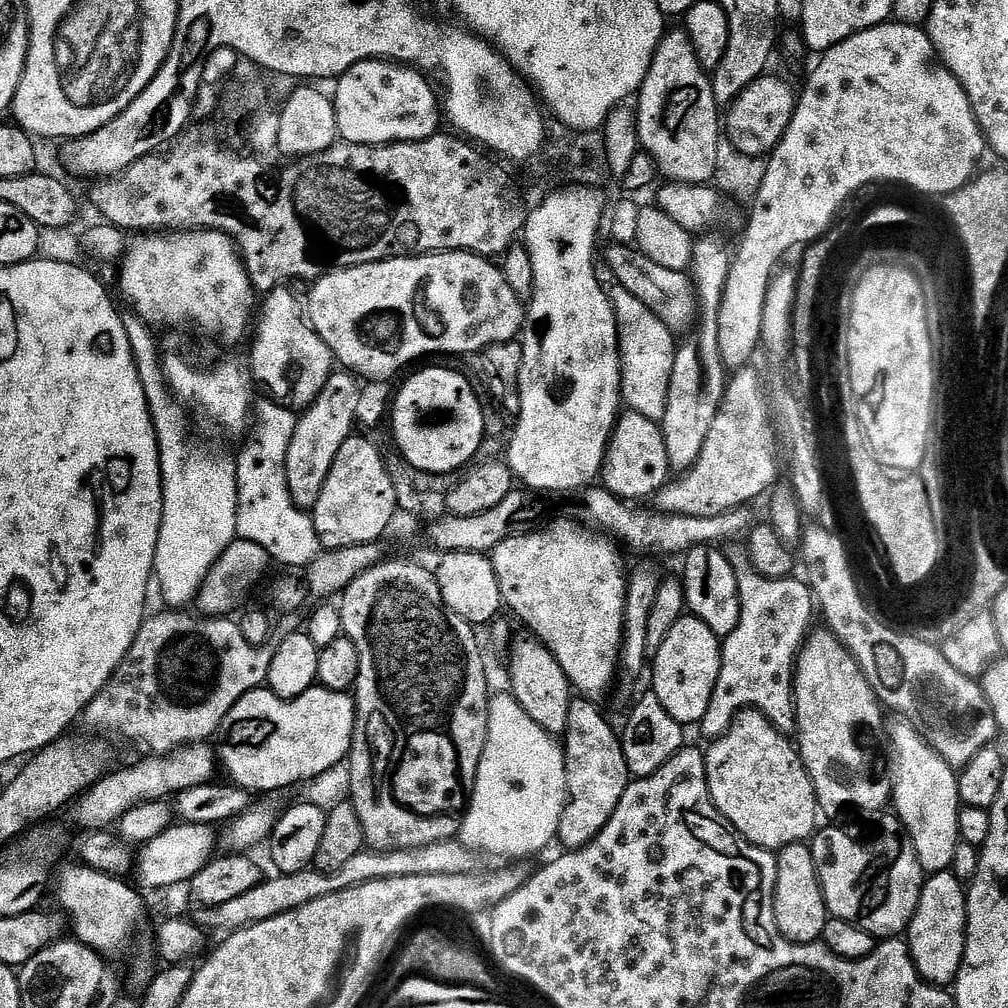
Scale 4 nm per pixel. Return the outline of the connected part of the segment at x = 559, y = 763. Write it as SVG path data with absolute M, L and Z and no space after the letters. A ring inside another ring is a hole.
M493 695L488 701L488 737L484 742L484 752L480 755L480 765L476 768L475 787L484 788L480 796L473 795L466 805L460 822L459 843L465 848L471 848L477 854L490 852L494 856L532 856L540 852L548 843L557 839L560 830L560 819L564 813L564 806L568 802L568 783L564 769L564 749L553 737L548 735L545 728L536 722L524 710L515 696ZM505 780L508 784L520 787L520 801L513 808L503 812L496 808L492 816L488 811L492 808L492 792L484 788L487 784L500 784Z

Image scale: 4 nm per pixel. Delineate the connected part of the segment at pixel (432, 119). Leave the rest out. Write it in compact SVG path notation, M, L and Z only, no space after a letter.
M363 60L346 70L335 81L334 103L339 139L350 144L408 144L411 140L429 140L437 135L442 114L436 108L436 94L431 83L408 66L382 60Z

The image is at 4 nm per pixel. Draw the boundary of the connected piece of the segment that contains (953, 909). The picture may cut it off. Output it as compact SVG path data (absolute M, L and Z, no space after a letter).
M955 871L931 873L921 887L920 905L906 928L906 943L912 951L914 966L920 971L923 980L937 986L948 986L955 981L960 972L960 965L964 963L964 937L967 926L968 898L965 885L957 878Z

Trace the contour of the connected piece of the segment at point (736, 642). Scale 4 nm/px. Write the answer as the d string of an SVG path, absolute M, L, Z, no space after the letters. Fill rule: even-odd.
M751 575L739 577L740 625L728 636L723 637L720 654L720 677L716 683L716 689L712 692L712 704L708 707L708 716L712 718L720 716L727 708L755 710L762 713L784 736L791 737L798 726L794 699L794 665L810 632L808 623L812 620L814 600L806 591L803 579Z

